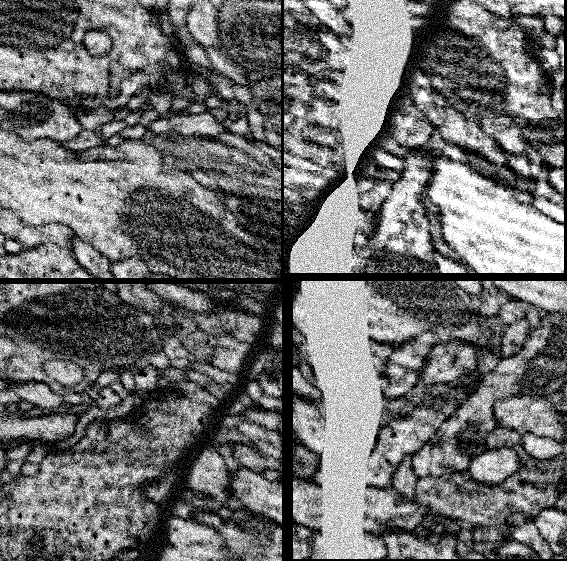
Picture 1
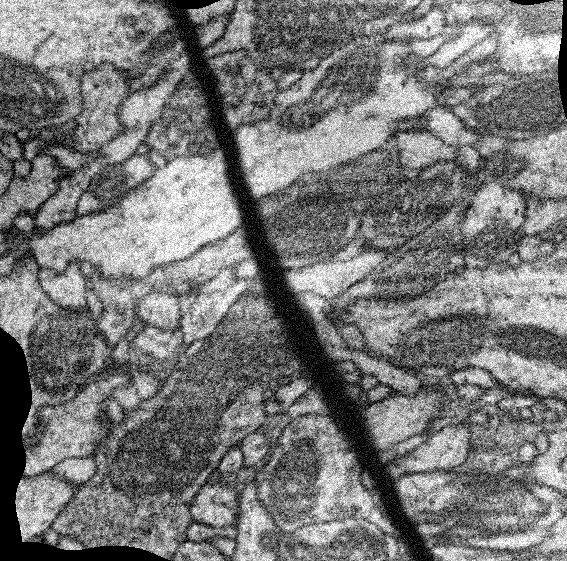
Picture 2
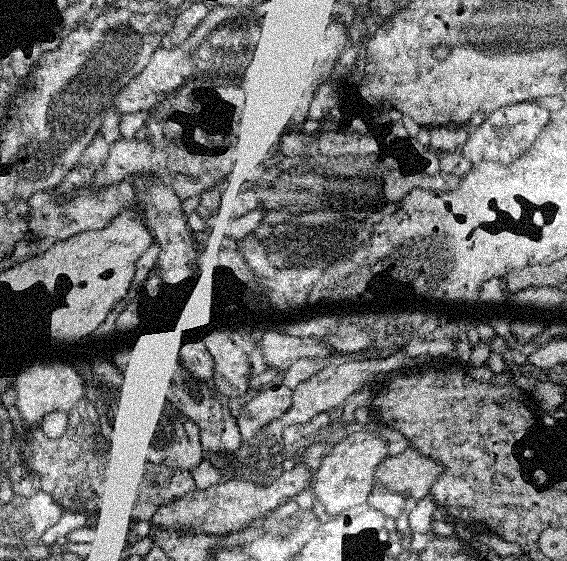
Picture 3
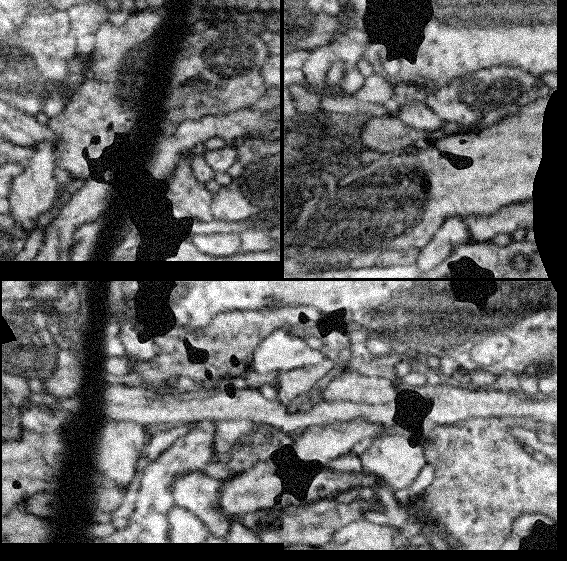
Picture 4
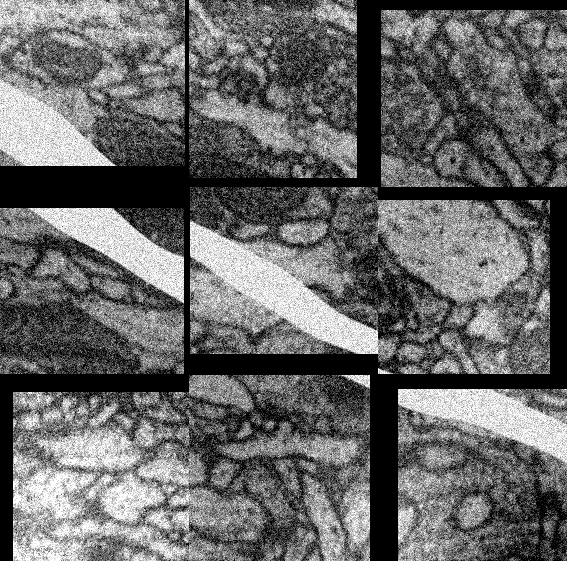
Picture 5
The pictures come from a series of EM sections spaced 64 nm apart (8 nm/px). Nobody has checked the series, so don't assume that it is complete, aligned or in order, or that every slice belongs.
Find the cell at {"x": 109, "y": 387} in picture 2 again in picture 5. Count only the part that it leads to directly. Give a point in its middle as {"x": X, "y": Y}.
{"x": 561, "y": 475}

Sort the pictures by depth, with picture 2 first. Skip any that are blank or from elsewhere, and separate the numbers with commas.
2, 5, 4, 1, 3

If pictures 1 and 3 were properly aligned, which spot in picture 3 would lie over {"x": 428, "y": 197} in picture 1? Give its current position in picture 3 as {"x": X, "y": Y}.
{"x": 158, "y": 242}

